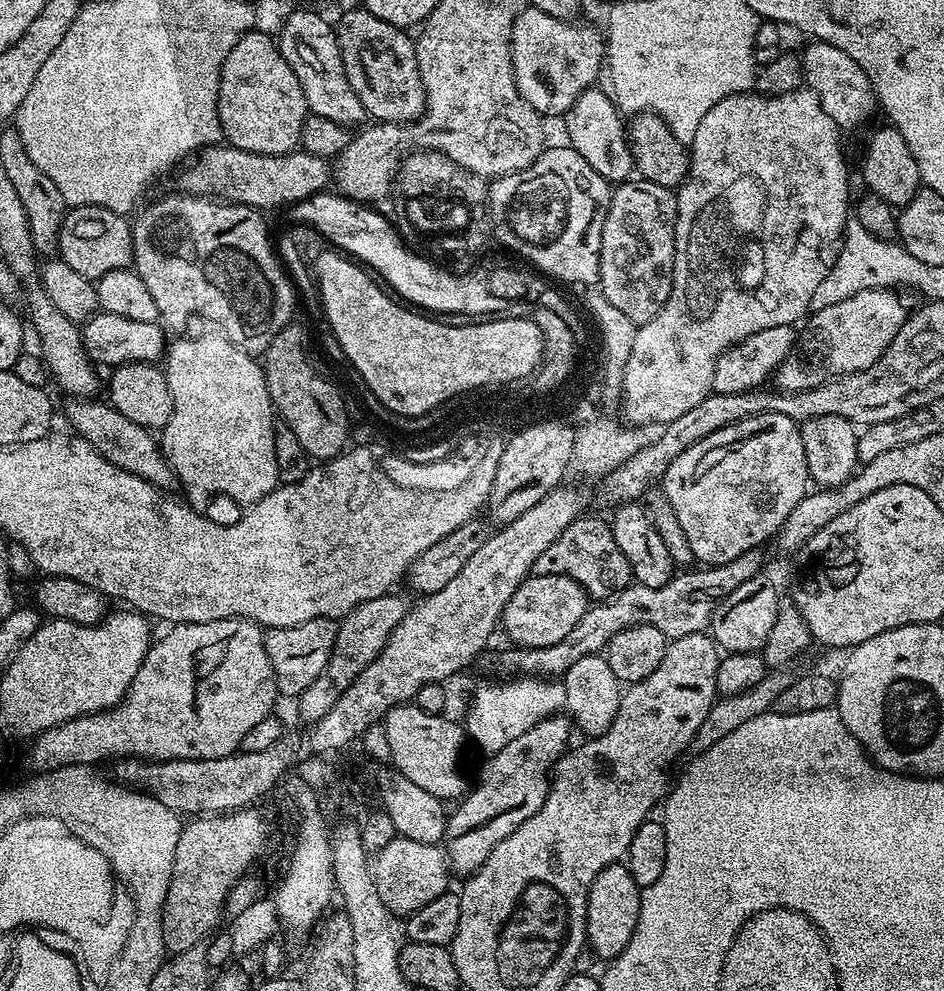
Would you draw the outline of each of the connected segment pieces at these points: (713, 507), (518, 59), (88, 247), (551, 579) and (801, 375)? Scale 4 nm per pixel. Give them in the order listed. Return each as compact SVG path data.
M767 412L757 416L748 416L746 419L737 422L737 424L726 426L722 430L710 434L710 438L702 438L698 442L694 442L694 446L690 446L690 450L678 454L678 458L674 458L674 462L670 462L670 466L664 471L662 491L664 491L668 499L671 515L678 518L678 526L682 526L682 530L686 534L686 542L690 542L690 550L693 557L697 561L700 560L699 563L701 565L715 566L725 564L734 558L738 558L738 554L746 554L746 550L760 548L764 546L767 540L769 543L775 537L776 533L780 531L780 527L786 522L790 510L794 510L794 506L798 506L798 502L802 502L802 498L808 495L810 491L810 477L806 466L806 450L802 450L800 424L797 421L788 420L786 414L770 414Z
M531 6L516 15L512 27L512 65L522 98L541 117L563 117L588 88L597 83L606 64L606 40L592 28L572 20L550 18Z
M102 206L69 207L60 227L58 256L70 270L78 270L93 282L102 274L110 274L110 270L132 268L132 225L121 213Z
M529 575L514 590L510 602L504 608L502 632L513 640L513 645L525 648L545 648L554 646L554 642L562 642L574 626L578 626L578 618L586 614L590 607L590 597L578 582L568 576L537 576Z
M891 288L866 289L811 313L799 329L796 345L775 370L775 387L782 392L801 392L874 366L910 315L899 294Z

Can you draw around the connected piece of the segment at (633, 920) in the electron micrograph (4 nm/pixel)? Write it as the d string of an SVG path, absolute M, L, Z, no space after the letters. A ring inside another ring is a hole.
M617 862L606 866L594 878L588 895L588 938L586 941L589 949L593 948L604 962L611 962L626 950L634 930L638 926L638 914L640 913L641 889L634 882L627 863Z

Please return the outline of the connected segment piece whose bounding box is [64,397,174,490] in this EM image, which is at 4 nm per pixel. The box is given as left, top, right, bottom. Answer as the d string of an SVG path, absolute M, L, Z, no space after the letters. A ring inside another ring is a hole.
M67 397L64 414L80 439L84 440L100 457L112 465L134 473L161 490L166 490L174 482L174 473L160 451L159 441L137 423L131 422L124 414L117 412L105 401L98 398ZM152 436L152 437L151 437Z

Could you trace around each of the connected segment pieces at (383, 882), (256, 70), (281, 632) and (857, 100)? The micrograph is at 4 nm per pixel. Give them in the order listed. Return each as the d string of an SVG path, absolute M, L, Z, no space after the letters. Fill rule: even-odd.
M396 835L392 841L374 856L376 889L389 913L401 918L417 912L426 902L434 902L438 894L449 891L450 865L443 847L411 841Z
M260 31L244 33L224 60L218 90L220 130L231 147L259 156L287 156L297 151L300 144L300 131L309 115L308 103L302 94L302 86L298 86L298 78L294 78L294 70L290 70L286 58L282 58L277 41Z
M319 616L298 626L270 628L264 632L266 658L270 658L270 666L276 675L276 686L281 697L299 697L306 686L310 686L310 682L314 682L314 678L318 678L322 670L326 670L326 662L334 650L337 627L335 619Z
M823 42L809 43L809 48L802 52L804 65L804 84L822 102L822 110L830 114L830 118L842 130L860 128L872 115L877 115L876 95L870 86L870 78L866 78L866 70L850 58L850 54L842 54L838 46Z

